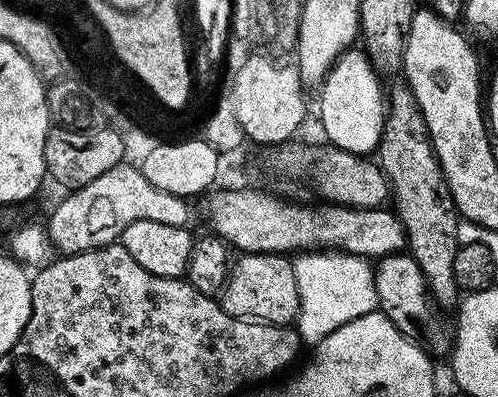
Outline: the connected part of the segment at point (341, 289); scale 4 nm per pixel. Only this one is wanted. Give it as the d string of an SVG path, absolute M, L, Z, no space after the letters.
M326 253L323 259L310 259L297 264L297 281L300 292L300 306L296 312L296 330L310 345L317 345L326 335L331 335L337 327L342 327L357 315L366 314L367 304L362 304L358 295L373 292L374 271L371 264L361 257L339 257Z

